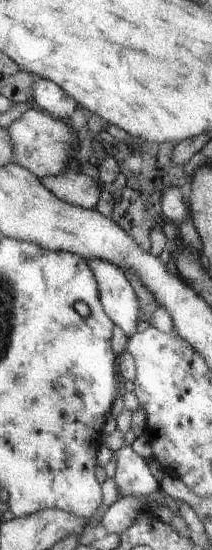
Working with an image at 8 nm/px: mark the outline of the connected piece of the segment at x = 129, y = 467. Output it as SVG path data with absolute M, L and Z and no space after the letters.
M128 444L117 451L114 482L122 495L149 495L160 488L161 483L152 475L149 464Z

